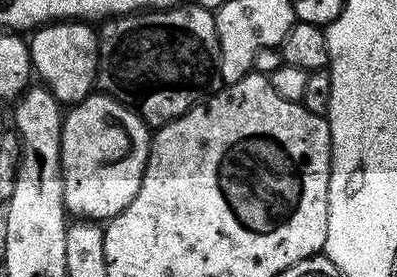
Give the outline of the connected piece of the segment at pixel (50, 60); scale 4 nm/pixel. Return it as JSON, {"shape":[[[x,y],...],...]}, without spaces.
{"shape":[[[67,20],[52,22],[39,26],[29,35],[30,63],[34,65],[34,74],[39,78],[41,85],[52,92],[52,96],[60,104],[77,104],[89,98],[98,81],[98,36],[99,31],[94,30],[89,21]]]}

